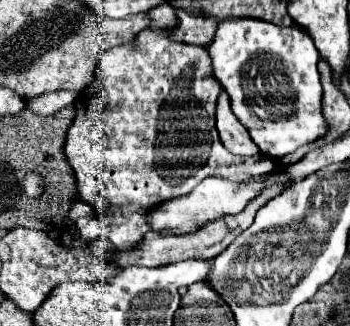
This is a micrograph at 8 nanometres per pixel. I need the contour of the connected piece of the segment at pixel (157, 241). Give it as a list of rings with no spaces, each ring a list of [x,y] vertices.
[[[270,186],[270,190],[264,190],[254,202],[250,202],[250,206],[242,212],[242,214],[236,214],[236,216],[222,216],[218,218],[218,222],[212,222],[210,226],[206,226],[204,232],[198,232],[198,234],[186,234],[182,238],[162,238],[160,234],[154,234],[154,232],[148,232],[144,234],[144,238],[138,242],[138,246],[132,246],[132,248],[120,248],[120,250],[114,250],[114,252],[104,252],[100,258],[100,262],[104,264],[110,264],[110,262],[116,262],[118,266],[130,266],[130,264],[138,264],[138,266],[148,266],[148,268],[158,268],[158,266],[164,266],[164,264],[174,264],[174,262],[180,262],[180,260],[210,260],[214,256],[218,256],[222,250],[226,250],[226,246],[230,242],[234,242],[234,238],[244,232],[252,222],[254,222],[254,214],[260,206],[264,206],[270,198],[274,198],[274,194],[282,192],[284,186]]]

